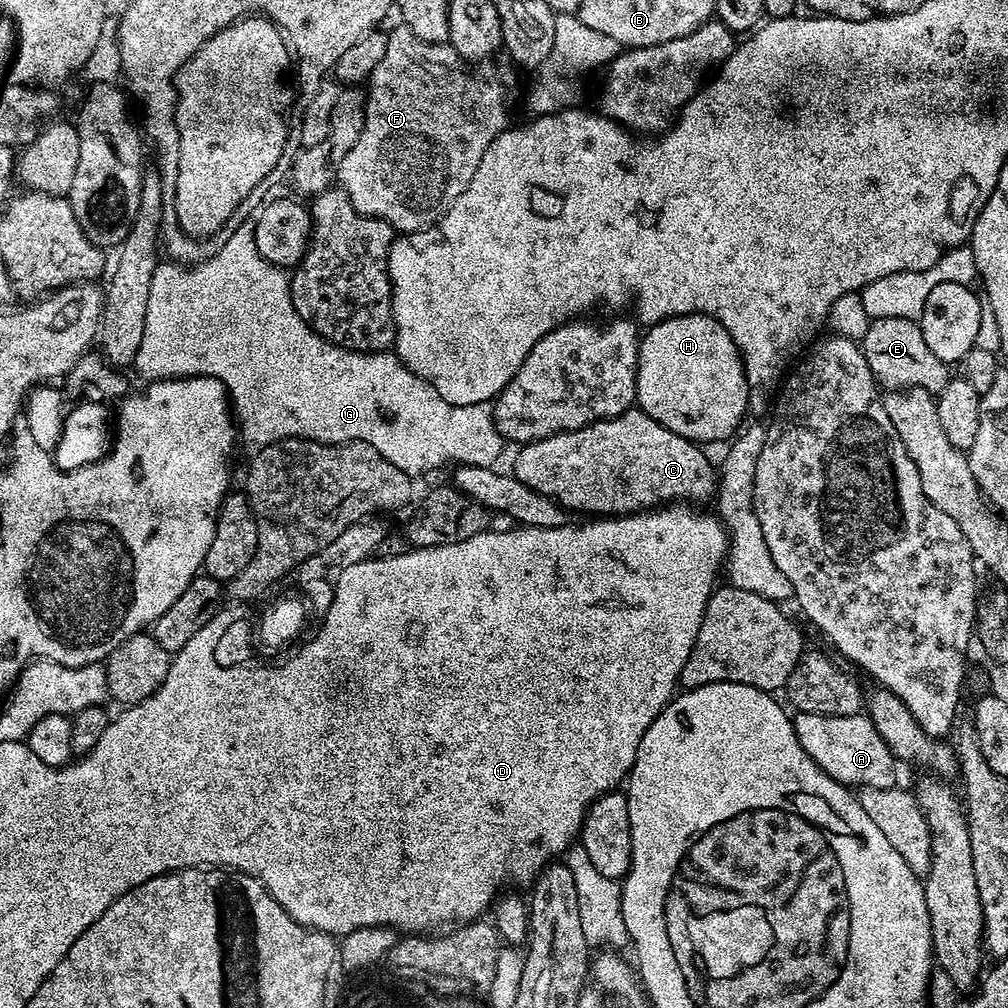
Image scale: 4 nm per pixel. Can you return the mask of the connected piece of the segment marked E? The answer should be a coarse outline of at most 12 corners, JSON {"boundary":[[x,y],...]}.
{"boundary":[[915,319],[872,320],[877,385],[939,394],[950,379]]}

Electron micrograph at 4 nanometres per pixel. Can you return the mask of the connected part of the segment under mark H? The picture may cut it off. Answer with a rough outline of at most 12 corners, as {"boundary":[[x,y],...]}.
{"boundary":[[695,312],[643,333],[636,404],[701,446],[749,411],[744,360]]}

